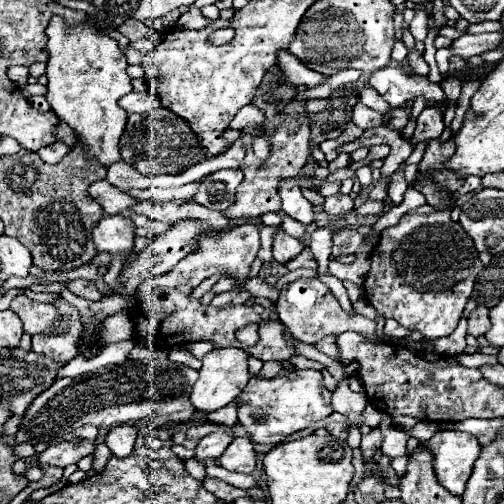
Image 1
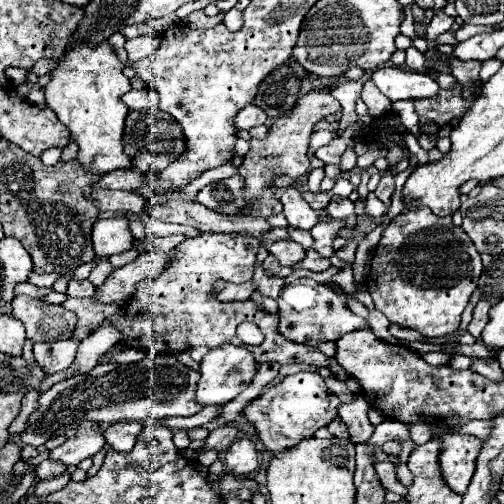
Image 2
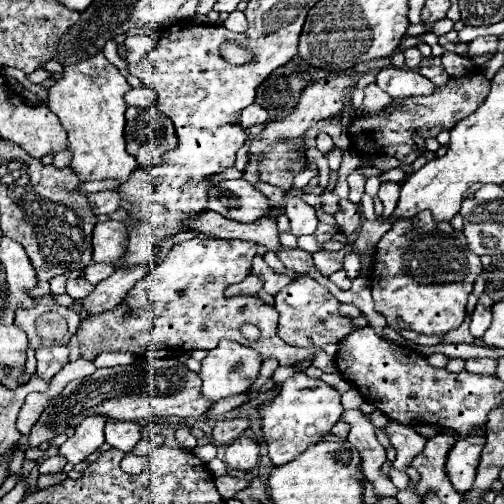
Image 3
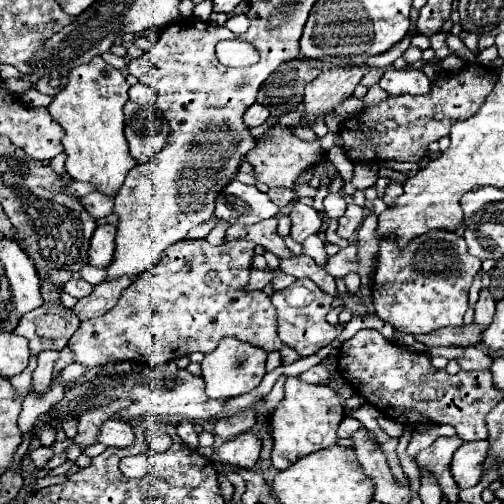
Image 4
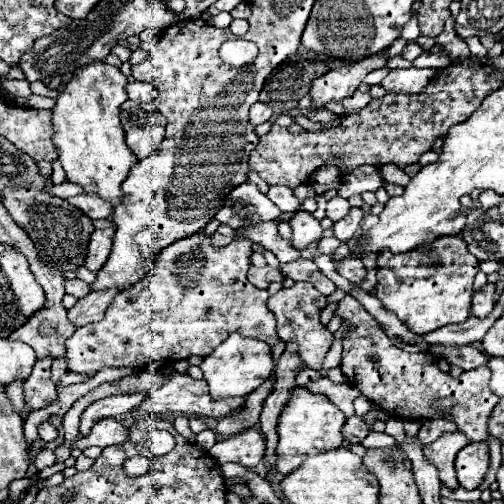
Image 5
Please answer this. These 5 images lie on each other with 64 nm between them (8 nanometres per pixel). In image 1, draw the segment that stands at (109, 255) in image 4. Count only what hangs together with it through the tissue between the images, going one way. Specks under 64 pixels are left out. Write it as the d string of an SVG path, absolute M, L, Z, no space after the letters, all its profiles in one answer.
M104 216L92 232L98 252L130 252L134 248L136 226L126 216Z

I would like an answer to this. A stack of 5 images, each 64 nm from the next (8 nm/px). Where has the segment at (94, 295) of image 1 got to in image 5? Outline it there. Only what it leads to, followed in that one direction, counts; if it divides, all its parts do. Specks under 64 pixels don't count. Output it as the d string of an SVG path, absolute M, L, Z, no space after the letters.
M68 278L64 286L66 286L66 294L72 294L76 298L84 298L90 294L90 286L86 282L82 282L80 278Z

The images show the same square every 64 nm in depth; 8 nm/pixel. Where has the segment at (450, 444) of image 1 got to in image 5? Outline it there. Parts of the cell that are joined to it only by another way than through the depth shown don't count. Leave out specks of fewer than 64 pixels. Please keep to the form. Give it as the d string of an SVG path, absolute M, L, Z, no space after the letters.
M472 442L464 446L456 456L456 476L462 488L474 490L486 476L490 462L490 450L486 442Z

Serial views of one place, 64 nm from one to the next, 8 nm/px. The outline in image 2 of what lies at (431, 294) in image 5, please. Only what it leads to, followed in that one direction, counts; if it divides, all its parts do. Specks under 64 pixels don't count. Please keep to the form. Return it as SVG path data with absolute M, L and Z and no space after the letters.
M412 208L384 228L366 286L374 308L390 322L418 330L426 338L442 338L458 330L460 314L478 284L480 272L480 254L468 234L452 224L452 218L438 218L430 208Z

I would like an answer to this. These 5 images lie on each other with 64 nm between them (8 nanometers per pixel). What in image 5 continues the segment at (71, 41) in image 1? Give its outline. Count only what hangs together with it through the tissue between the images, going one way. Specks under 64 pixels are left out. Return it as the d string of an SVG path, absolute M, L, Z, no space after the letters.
M96 60L74 72L74 78L52 108L54 144L60 150L58 158L66 170L66 180L84 186L84 192L98 194L114 206L120 202L122 182L138 162L124 140L120 124L120 106L128 100L126 82L126 76L118 68Z

